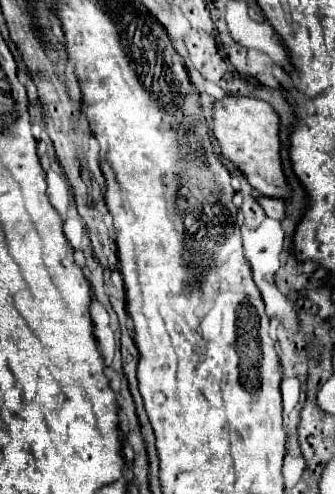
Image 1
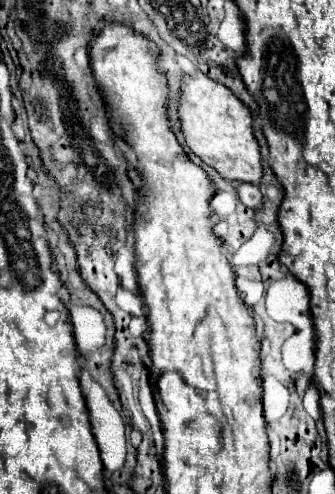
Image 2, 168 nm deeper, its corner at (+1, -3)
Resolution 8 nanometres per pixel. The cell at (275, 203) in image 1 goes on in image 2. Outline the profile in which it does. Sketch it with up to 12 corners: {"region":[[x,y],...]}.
{"region":[[240,184],[238,196],[244,206],[262,208],[262,192],[254,184]]}

